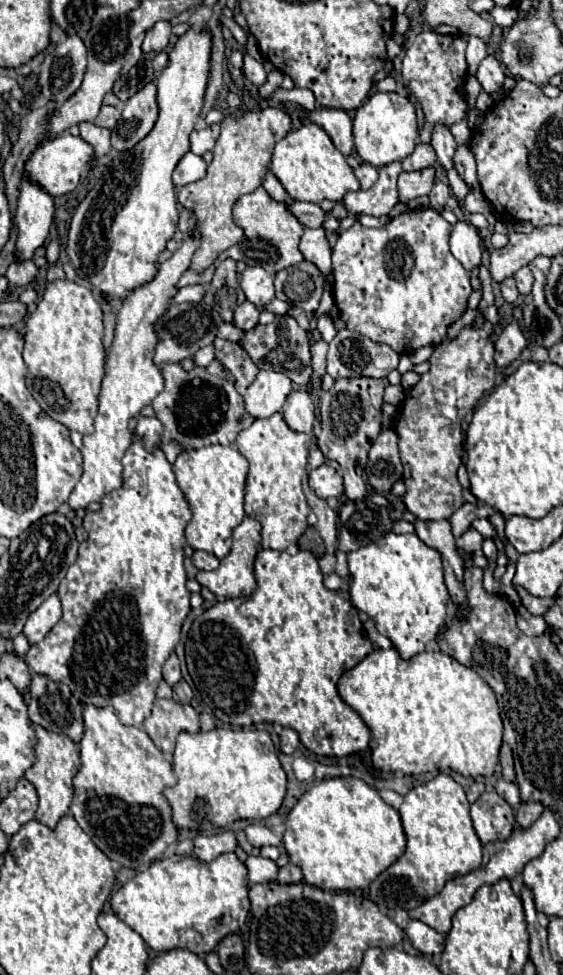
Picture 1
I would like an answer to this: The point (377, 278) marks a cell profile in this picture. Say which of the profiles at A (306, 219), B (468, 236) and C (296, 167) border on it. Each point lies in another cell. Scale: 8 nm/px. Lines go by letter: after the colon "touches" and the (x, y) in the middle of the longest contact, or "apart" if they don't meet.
A: apart
B: touches (455, 256)
C: apart

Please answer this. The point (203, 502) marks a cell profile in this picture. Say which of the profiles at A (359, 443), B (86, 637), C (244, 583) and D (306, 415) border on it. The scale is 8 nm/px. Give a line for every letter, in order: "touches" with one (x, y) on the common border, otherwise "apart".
A: apart
B: touches (185, 500)
C: touches (232, 538)
D: apart

